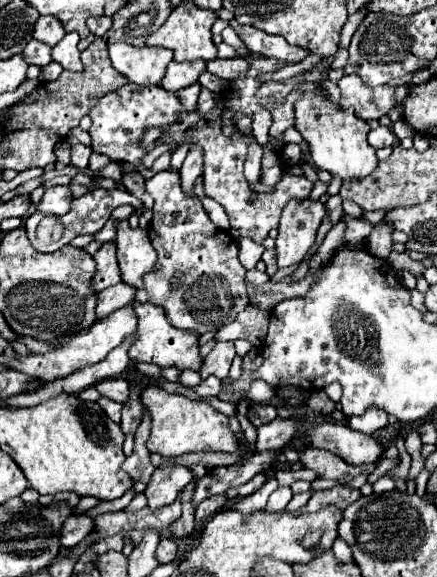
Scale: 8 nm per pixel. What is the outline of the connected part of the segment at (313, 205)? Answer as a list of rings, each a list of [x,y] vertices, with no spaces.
[[[291,201],[281,213],[279,235],[275,239],[277,265],[299,265],[311,245],[315,243],[317,229],[325,215],[325,207],[319,201]]]

